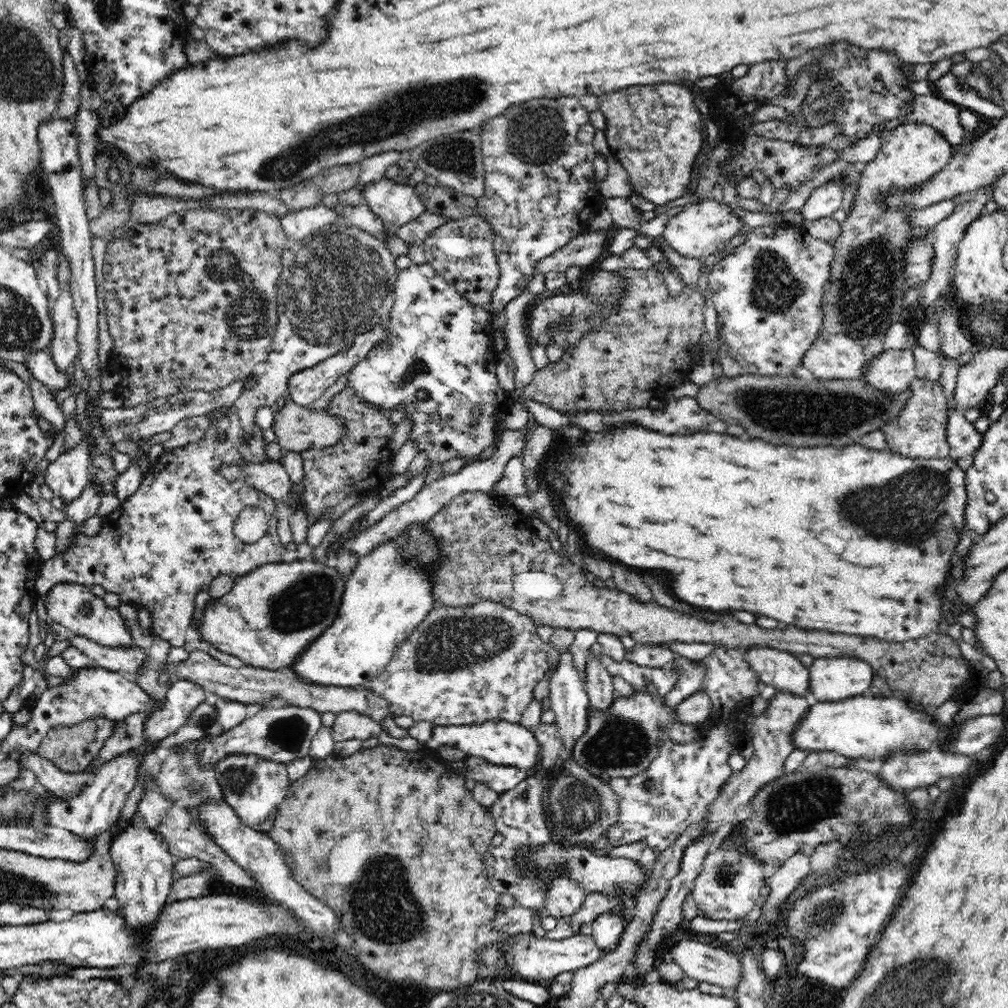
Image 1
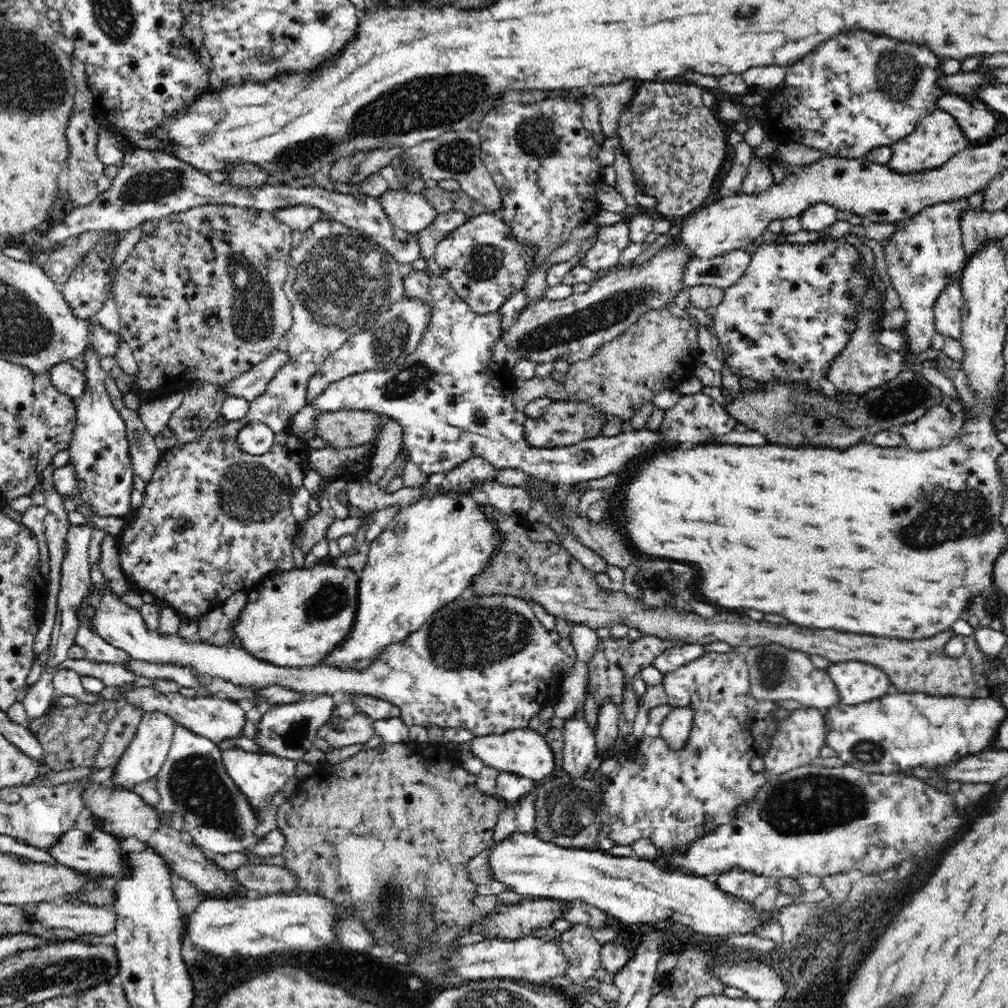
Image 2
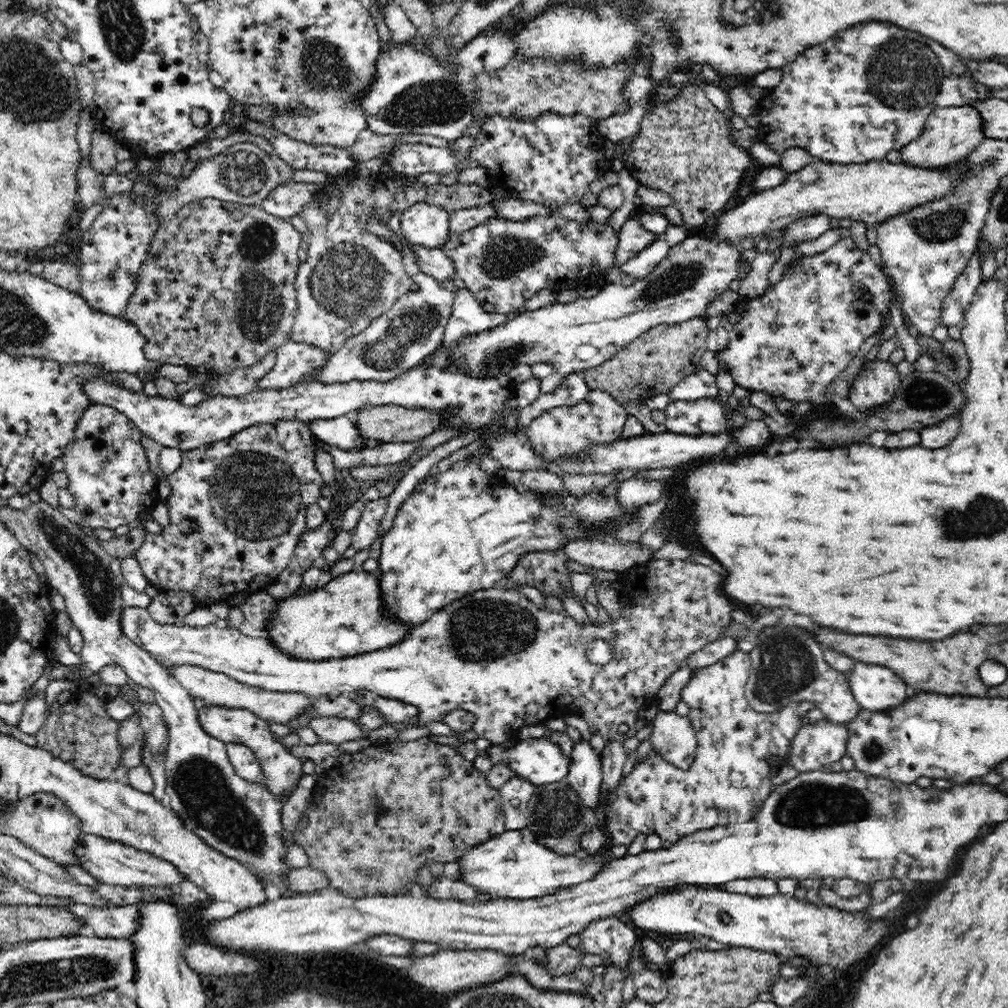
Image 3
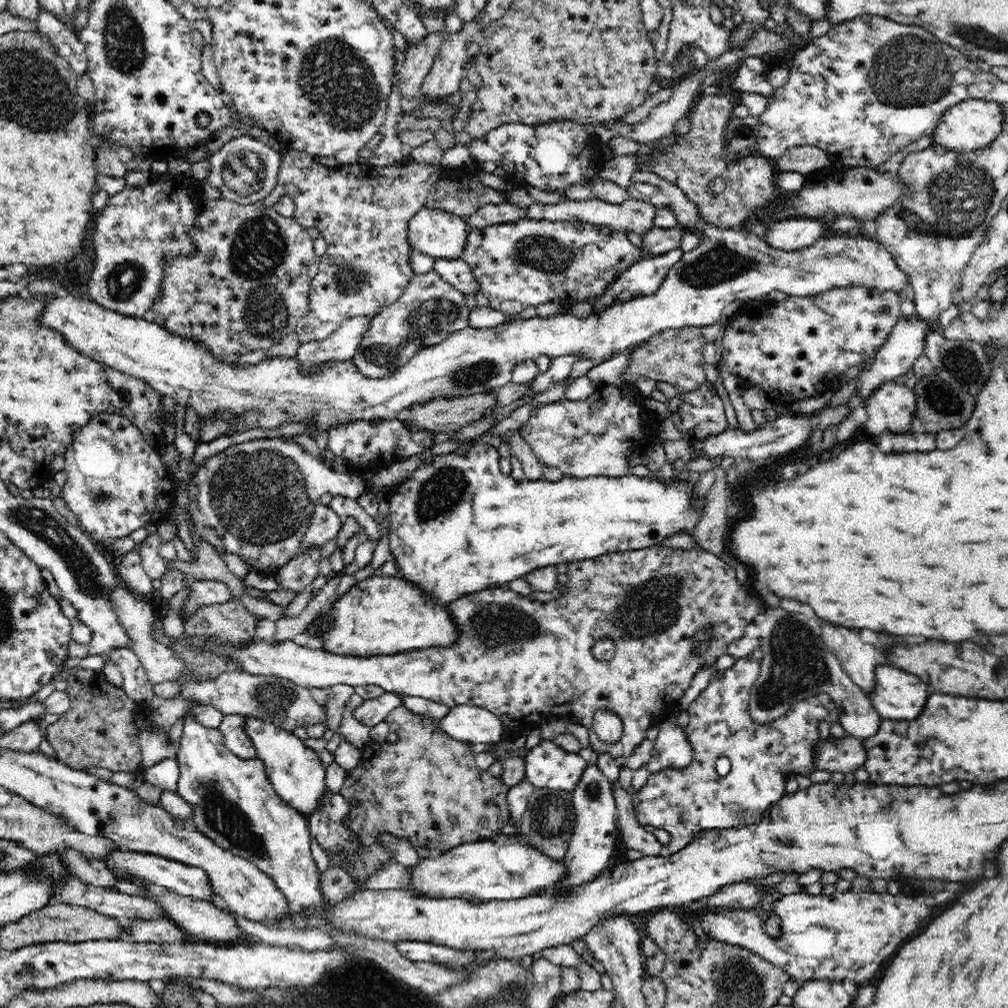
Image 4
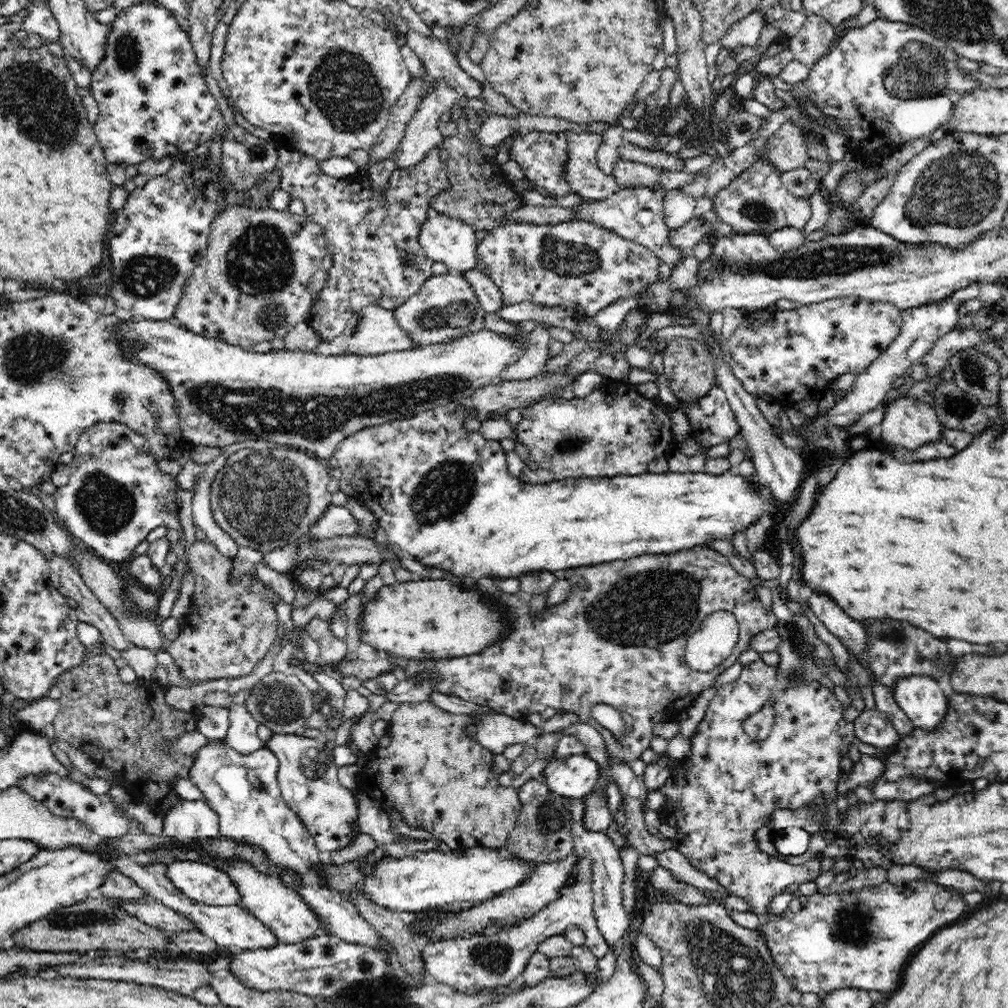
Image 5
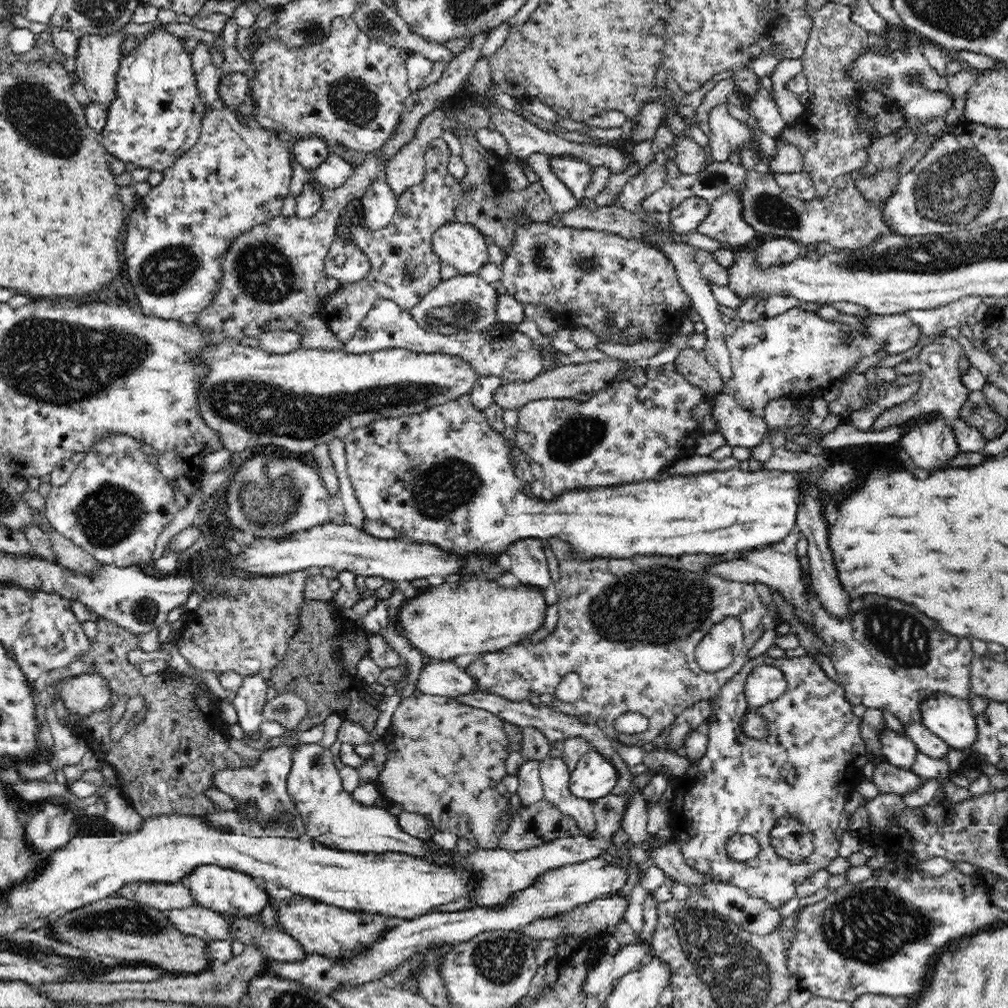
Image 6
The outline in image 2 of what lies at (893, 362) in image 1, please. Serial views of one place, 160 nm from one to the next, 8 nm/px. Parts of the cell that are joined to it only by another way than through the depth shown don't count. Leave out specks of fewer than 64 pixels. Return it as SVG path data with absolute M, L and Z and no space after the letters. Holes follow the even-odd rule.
M964 198L955 202L934 203L932 206L927 206L924 210L914 214L914 217L900 222L896 234L883 244L887 273L894 289L898 292L902 302L901 308L906 313L906 321L902 329L906 334L908 348L904 350L904 355L908 351L910 354L912 352L920 354L920 352L931 346L930 340L936 332L933 306L946 289L946 285L950 284L965 268L968 256L963 249L962 241L966 238L962 234L962 227L960 227L960 216L962 216L961 212L964 209L969 209L968 200Z

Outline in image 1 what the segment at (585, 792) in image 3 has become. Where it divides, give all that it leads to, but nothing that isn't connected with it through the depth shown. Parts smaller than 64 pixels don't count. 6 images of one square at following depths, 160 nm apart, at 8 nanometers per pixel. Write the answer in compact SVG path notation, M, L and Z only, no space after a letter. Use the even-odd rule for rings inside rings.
M570 652L563 654L560 661L554 664L552 668L553 674L550 676L550 686L546 689L549 692L551 710L556 715L556 723L560 729L560 737L562 737L562 745L565 746L567 758L571 758L574 741L586 732L588 718L590 718L591 704L584 682L580 678L578 668L574 666L573 657Z

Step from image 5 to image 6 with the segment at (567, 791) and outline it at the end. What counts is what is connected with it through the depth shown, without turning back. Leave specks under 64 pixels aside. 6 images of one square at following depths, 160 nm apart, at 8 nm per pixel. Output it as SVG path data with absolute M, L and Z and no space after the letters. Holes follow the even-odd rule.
M591 748L582 755L576 770L572 772L570 790L587 801L599 801L615 792L622 782L622 768L612 755Z

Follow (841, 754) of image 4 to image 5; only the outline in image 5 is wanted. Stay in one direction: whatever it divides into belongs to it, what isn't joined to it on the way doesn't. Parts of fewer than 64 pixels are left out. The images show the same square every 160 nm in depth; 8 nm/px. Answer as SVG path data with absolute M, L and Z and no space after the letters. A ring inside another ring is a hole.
M862 754L859 761L853 763L850 773L843 771L842 780L838 782L838 792L843 794L845 799L848 790L855 790L859 786L869 783L888 781L888 767L880 758Z

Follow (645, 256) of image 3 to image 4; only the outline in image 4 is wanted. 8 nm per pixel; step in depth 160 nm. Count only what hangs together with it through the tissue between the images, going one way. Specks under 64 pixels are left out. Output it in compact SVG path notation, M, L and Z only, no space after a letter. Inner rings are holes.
M678 247L669 253L644 256L638 262L633 262L614 282L608 285L608 290L594 304L593 312L599 313L610 304L614 306L620 293L625 290L632 293L634 298L656 294L656 290L660 290L660 283L665 279L670 267L674 266L683 254L682 249Z

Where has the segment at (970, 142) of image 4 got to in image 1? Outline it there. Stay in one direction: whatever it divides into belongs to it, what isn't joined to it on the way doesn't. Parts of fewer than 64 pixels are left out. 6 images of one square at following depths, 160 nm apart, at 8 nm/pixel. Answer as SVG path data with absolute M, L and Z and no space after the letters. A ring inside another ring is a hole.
M927 124L898 125L896 129L882 132L881 144L876 158L866 164L862 172L861 189L854 196L852 209L848 218L840 223L842 232L830 243L834 247L832 276L824 285L822 294L822 310L824 320L812 346L804 353L801 364L810 370L818 379L858 380L866 376L866 368L885 351L883 338L891 324L908 321L908 311L904 308L904 298L908 289L906 275L903 272L903 246L907 240L920 236L923 229L915 229L909 224L908 212L914 208L887 210L881 208L880 198L886 191L894 191L895 187L918 187L934 178L942 171L954 156L955 146L950 144L932 126Z

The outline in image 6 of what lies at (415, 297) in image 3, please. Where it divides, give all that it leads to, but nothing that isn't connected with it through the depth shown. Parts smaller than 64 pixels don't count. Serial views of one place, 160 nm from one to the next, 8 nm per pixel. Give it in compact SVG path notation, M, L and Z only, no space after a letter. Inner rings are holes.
M456 275L442 281L436 290L422 298L411 310L418 324L428 332L451 335L454 333L477 333L490 330L499 324L498 311L501 294L493 283L478 275Z

